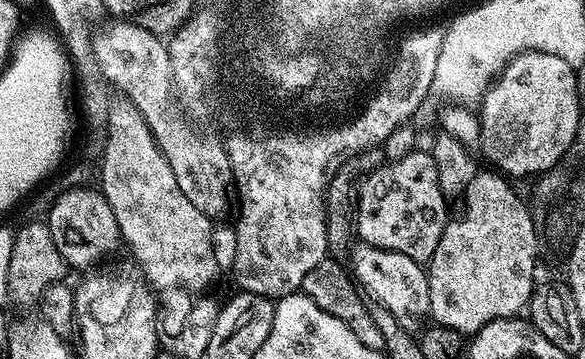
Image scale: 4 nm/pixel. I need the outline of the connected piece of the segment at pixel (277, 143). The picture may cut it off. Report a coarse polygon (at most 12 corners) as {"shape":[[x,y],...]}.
{"shape":[[422,111],[227,144],[240,291],[276,302],[329,252],[331,170]]}

